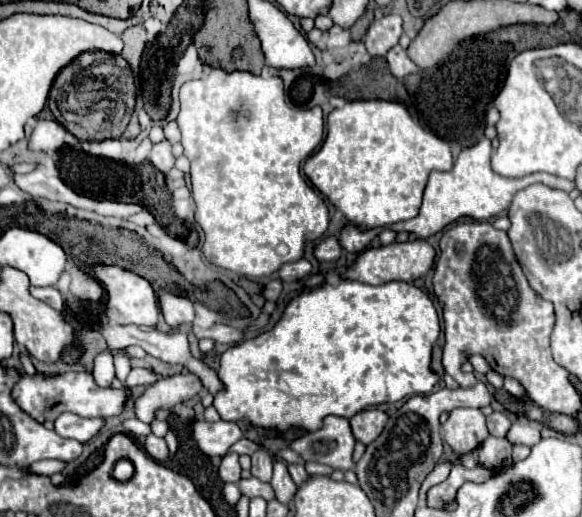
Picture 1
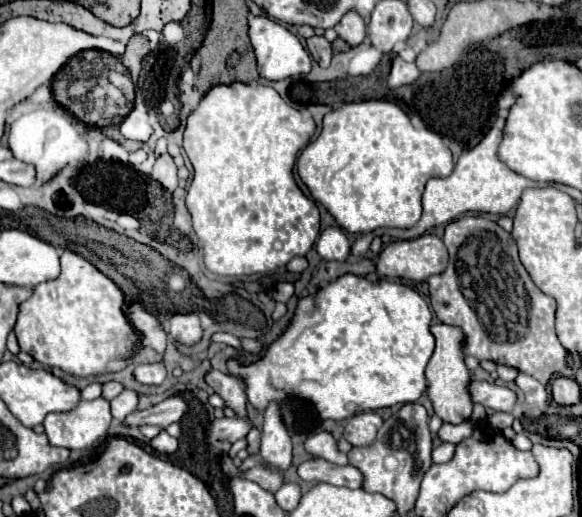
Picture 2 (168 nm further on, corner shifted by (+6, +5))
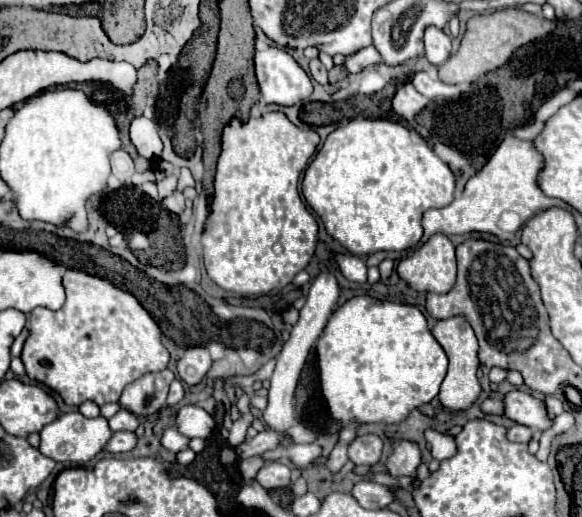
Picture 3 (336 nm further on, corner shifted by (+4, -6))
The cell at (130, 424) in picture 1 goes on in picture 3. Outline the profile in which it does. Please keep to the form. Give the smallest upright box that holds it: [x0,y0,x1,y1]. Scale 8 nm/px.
[162,426,190,452]

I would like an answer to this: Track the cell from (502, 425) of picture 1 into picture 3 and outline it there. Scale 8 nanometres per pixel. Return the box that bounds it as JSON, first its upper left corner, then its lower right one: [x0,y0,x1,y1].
[508,424,532,442]

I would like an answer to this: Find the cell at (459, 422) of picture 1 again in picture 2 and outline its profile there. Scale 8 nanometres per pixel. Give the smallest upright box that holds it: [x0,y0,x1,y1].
[426,323,472,425]

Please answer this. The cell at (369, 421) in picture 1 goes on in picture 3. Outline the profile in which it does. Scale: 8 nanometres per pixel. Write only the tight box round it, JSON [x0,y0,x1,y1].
[348,434,382,466]

